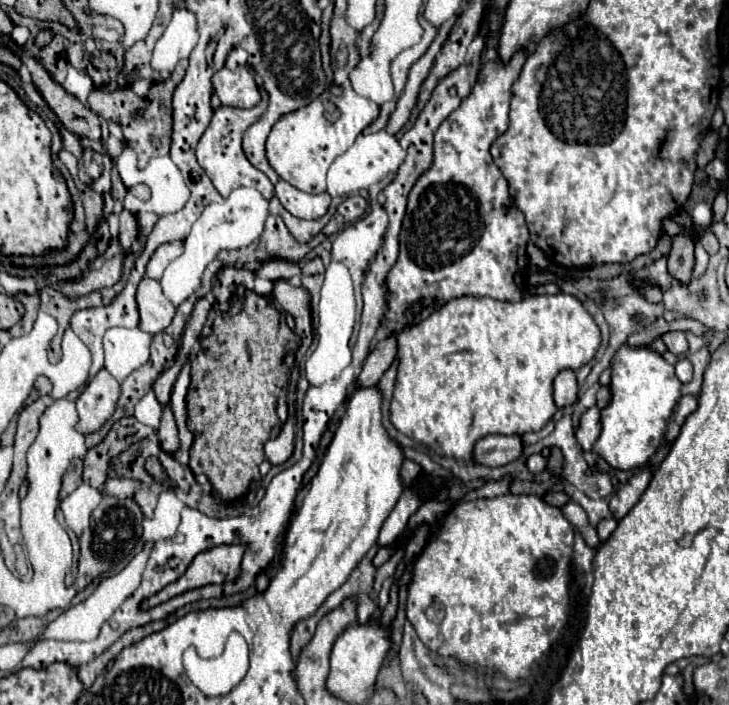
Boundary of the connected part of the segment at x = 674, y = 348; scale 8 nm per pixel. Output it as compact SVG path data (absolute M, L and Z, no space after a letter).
M666 332L666 334L662 334L662 340L672 354L680 354L680 352L688 350L688 344L686 344L686 338L682 332Z

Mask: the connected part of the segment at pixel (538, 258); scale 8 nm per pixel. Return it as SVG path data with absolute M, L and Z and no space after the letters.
M532 241L527 243L527 254L530 264L539 269L546 269L550 265L550 260Z

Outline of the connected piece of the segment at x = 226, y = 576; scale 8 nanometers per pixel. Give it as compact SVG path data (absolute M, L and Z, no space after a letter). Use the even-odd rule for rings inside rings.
M222 544L222 546L214 546L210 550L200 552L192 560L188 570L174 584L168 584L158 594L144 600L140 604L140 608L148 610L178 594L184 594L188 590L196 590L196 588L202 588L208 584L224 584L228 580L230 582L236 580L240 576L240 564L242 564L242 556L244 556L246 548L248 548L248 544Z

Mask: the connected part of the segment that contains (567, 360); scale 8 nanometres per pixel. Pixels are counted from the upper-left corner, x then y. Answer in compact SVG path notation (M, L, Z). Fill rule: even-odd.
M558 292L554 296L524 296L520 302L500 302L492 300L488 296L460 296L454 300L448 300L442 304L438 310L434 310L430 316L426 316L422 322L414 322L406 326L400 336L398 336L398 358L400 358L400 368L398 368L398 380L394 388L394 398L390 406L390 420L392 424L406 436L414 438L416 442L436 450L442 456L454 456L454 458L464 458L466 462L472 462L472 448L478 438L488 436L488 434L520 434L520 430L540 430L556 412L554 400L552 400L552 380L554 376L564 370L572 368L578 370L580 366L588 364L596 350L600 346L600 328L596 326L592 314L586 310L584 302L580 302L572 294Z

